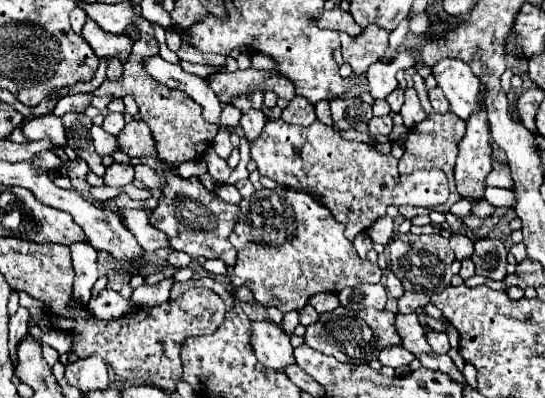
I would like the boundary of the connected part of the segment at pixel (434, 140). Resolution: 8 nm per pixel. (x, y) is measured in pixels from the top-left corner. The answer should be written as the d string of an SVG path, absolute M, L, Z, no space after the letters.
M414 77L414 89L418 91L418 97L420 97L420 103L426 111L426 119L418 125L414 125L410 131L408 131L408 137L404 141L404 155L400 159L400 173L412 173L416 169L442 169L448 179L450 179L450 199L448 199L448 209L460 201L462 197L456 193L456 181L454 181L454 161L456 161L456 155L458 155L458 143L460 139L464 137L464 131L466 131L466 121L462 121L460 117L456 117L454 113L446 113L446 115L440 115L440 113L432 113L430 109L430 99L428 99L428 91L424 87L424 81L422 77Z

